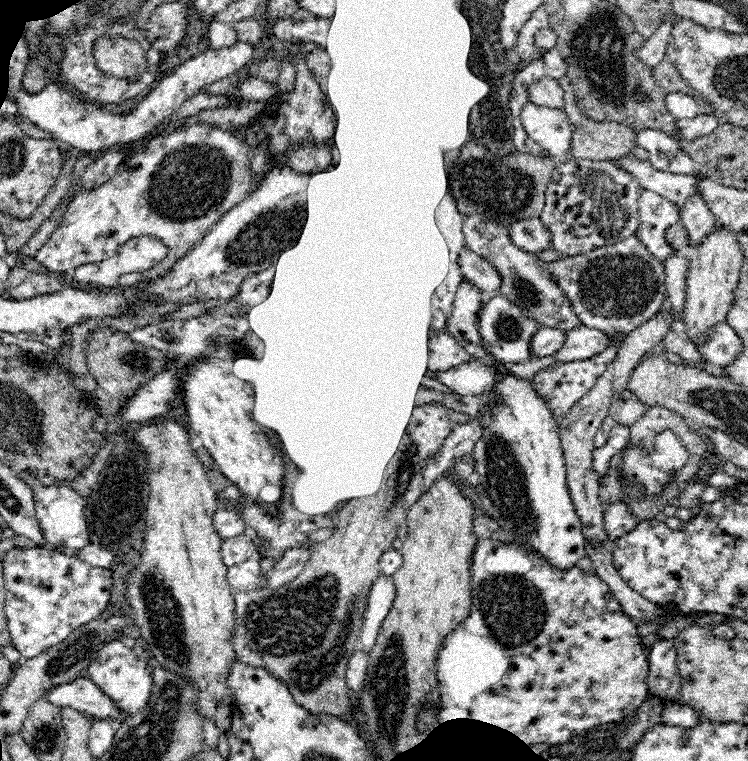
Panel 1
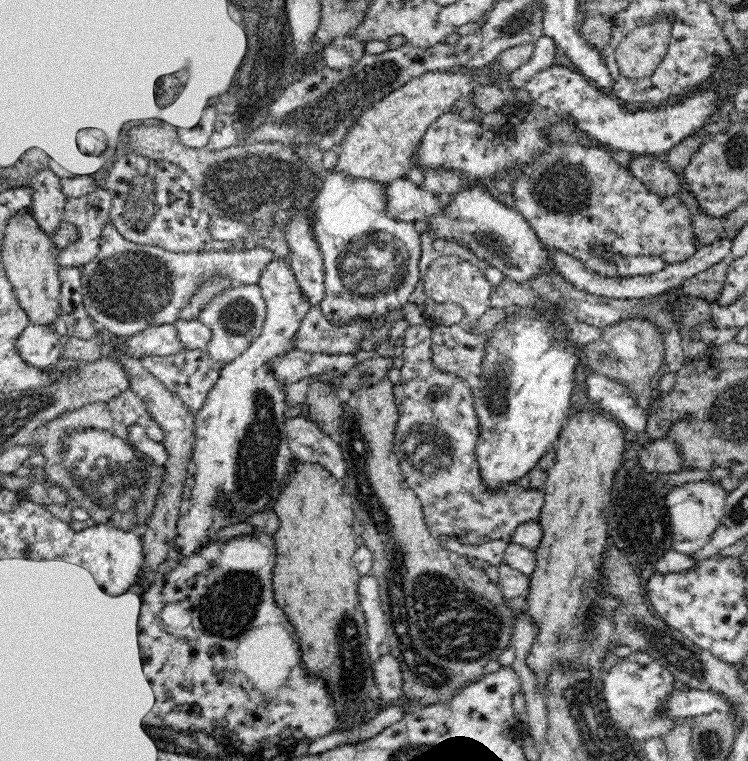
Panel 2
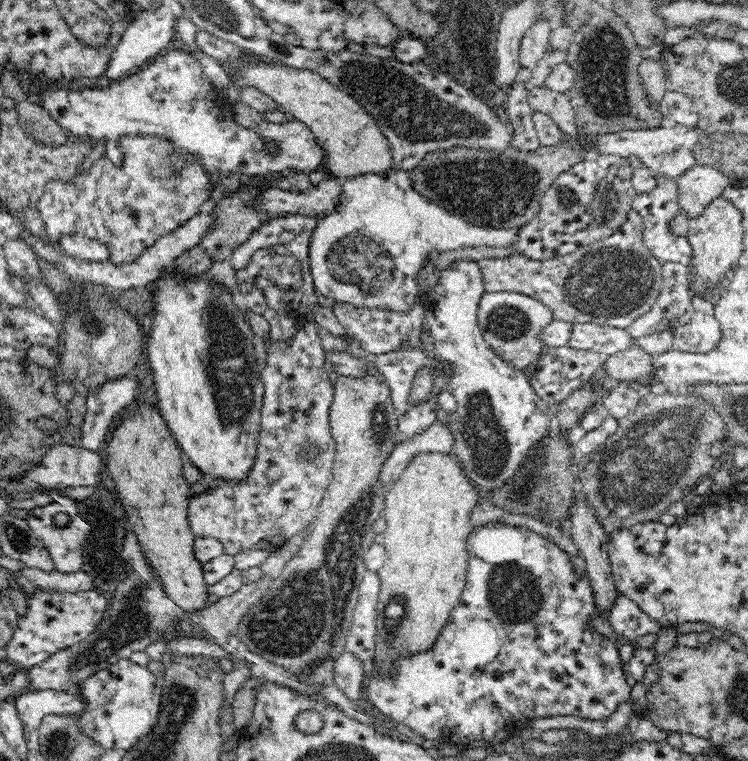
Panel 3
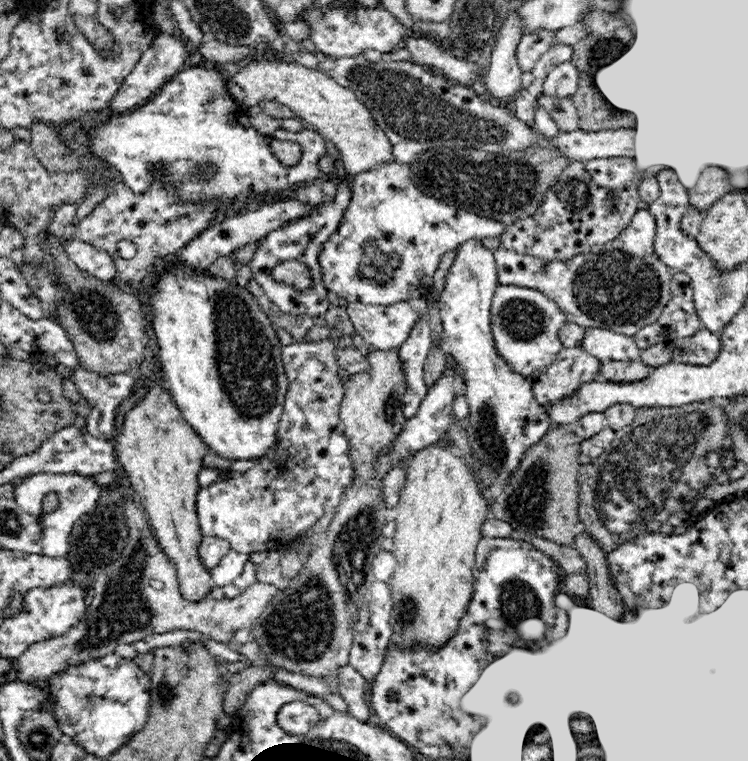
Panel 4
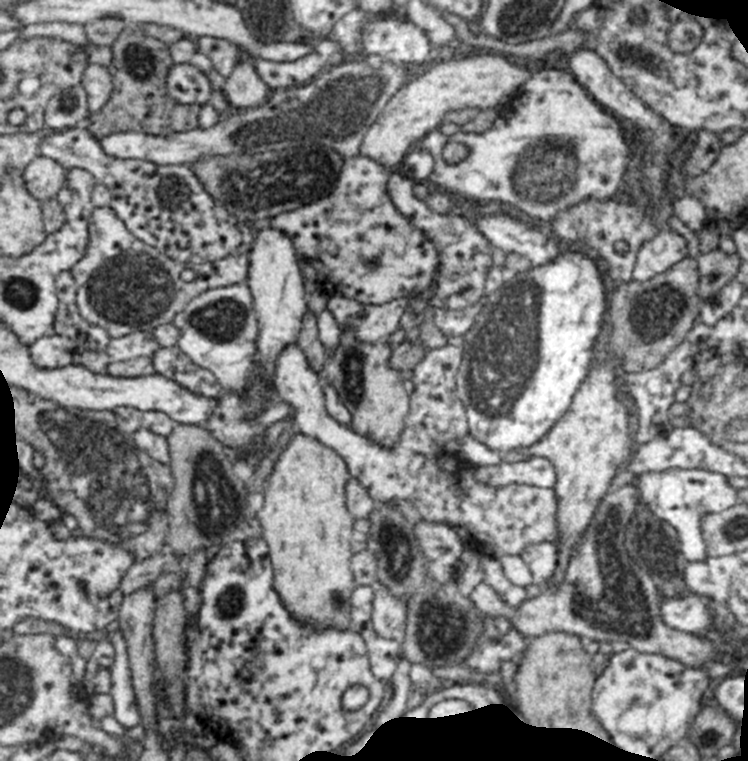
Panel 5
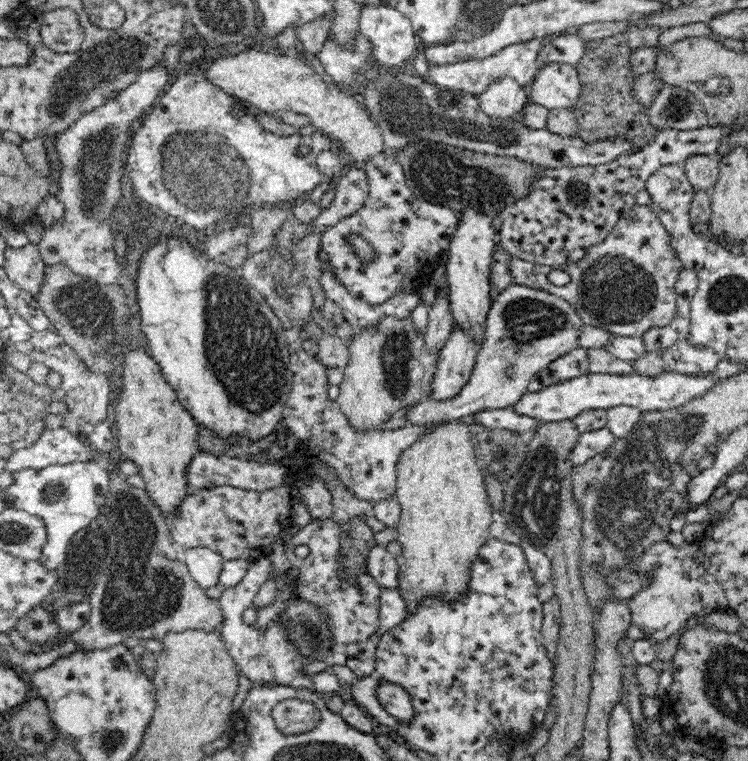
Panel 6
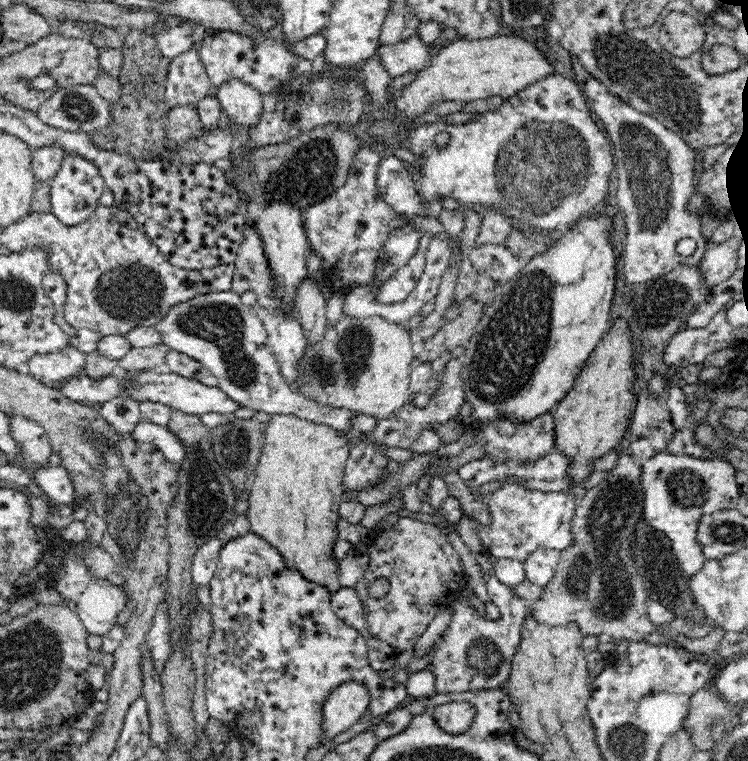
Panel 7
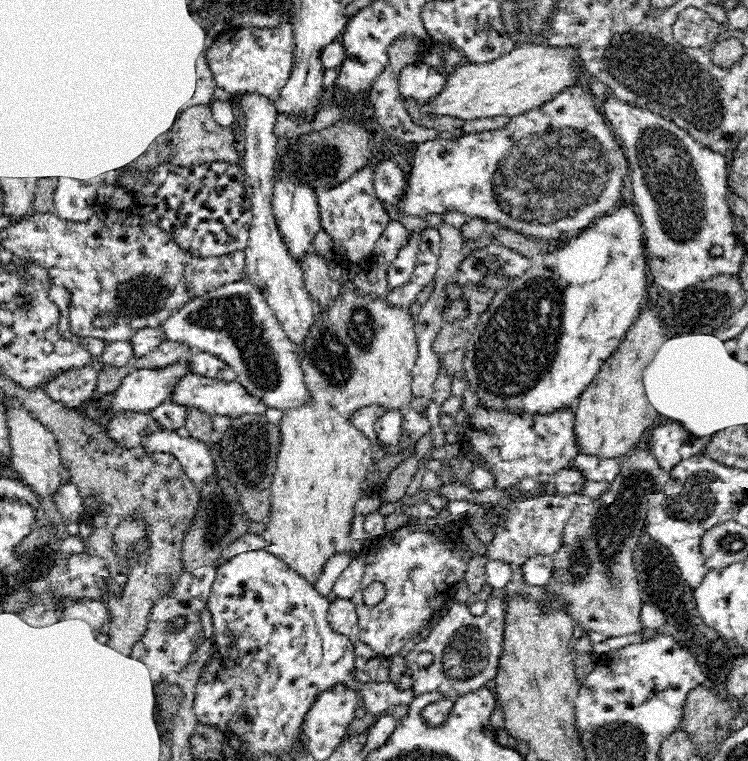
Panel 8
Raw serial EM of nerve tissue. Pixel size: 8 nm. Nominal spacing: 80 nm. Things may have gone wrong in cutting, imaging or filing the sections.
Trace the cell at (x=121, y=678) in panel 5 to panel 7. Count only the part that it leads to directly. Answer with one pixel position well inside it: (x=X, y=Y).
(x=134, y=738)

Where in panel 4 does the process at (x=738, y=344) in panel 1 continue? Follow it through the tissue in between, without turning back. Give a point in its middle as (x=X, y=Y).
(x=702, y=349)

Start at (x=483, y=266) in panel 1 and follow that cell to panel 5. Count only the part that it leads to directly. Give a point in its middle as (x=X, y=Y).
(x=122, y=285)

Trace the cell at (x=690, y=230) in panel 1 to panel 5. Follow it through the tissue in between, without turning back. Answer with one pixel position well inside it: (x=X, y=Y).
(x=43, y=177)

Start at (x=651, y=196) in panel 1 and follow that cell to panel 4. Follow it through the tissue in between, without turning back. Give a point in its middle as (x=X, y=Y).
(x=717, y=297)

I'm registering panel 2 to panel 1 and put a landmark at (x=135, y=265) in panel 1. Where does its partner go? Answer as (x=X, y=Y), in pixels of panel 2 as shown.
(x=604, y=262)

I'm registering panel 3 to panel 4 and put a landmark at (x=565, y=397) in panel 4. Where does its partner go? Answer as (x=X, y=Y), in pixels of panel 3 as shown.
(x=563, y=391)

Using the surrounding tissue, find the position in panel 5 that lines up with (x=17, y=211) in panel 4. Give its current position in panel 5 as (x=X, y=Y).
(x=730, y=211)

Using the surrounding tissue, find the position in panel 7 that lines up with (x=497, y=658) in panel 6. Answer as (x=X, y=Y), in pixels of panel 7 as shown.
(x=247, y=652)

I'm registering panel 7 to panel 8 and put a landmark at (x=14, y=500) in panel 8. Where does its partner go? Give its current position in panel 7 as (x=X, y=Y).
(x=10, y=487)

